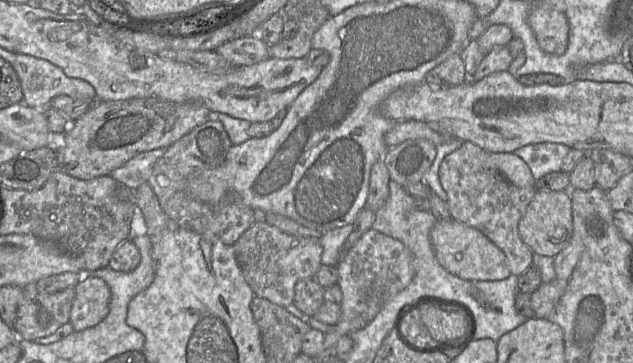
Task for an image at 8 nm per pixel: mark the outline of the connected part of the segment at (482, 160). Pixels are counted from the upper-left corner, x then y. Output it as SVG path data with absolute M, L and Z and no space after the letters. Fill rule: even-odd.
M464 142L461 148L443 159L439 168L439 179L448 195L451 218L478 229L500 248L507 258L508 266L513 275L519 276L533 265L533 252L521 240L518 224L537 190L535 186L521 188L511 184L496 167L491 153L472 142Z

